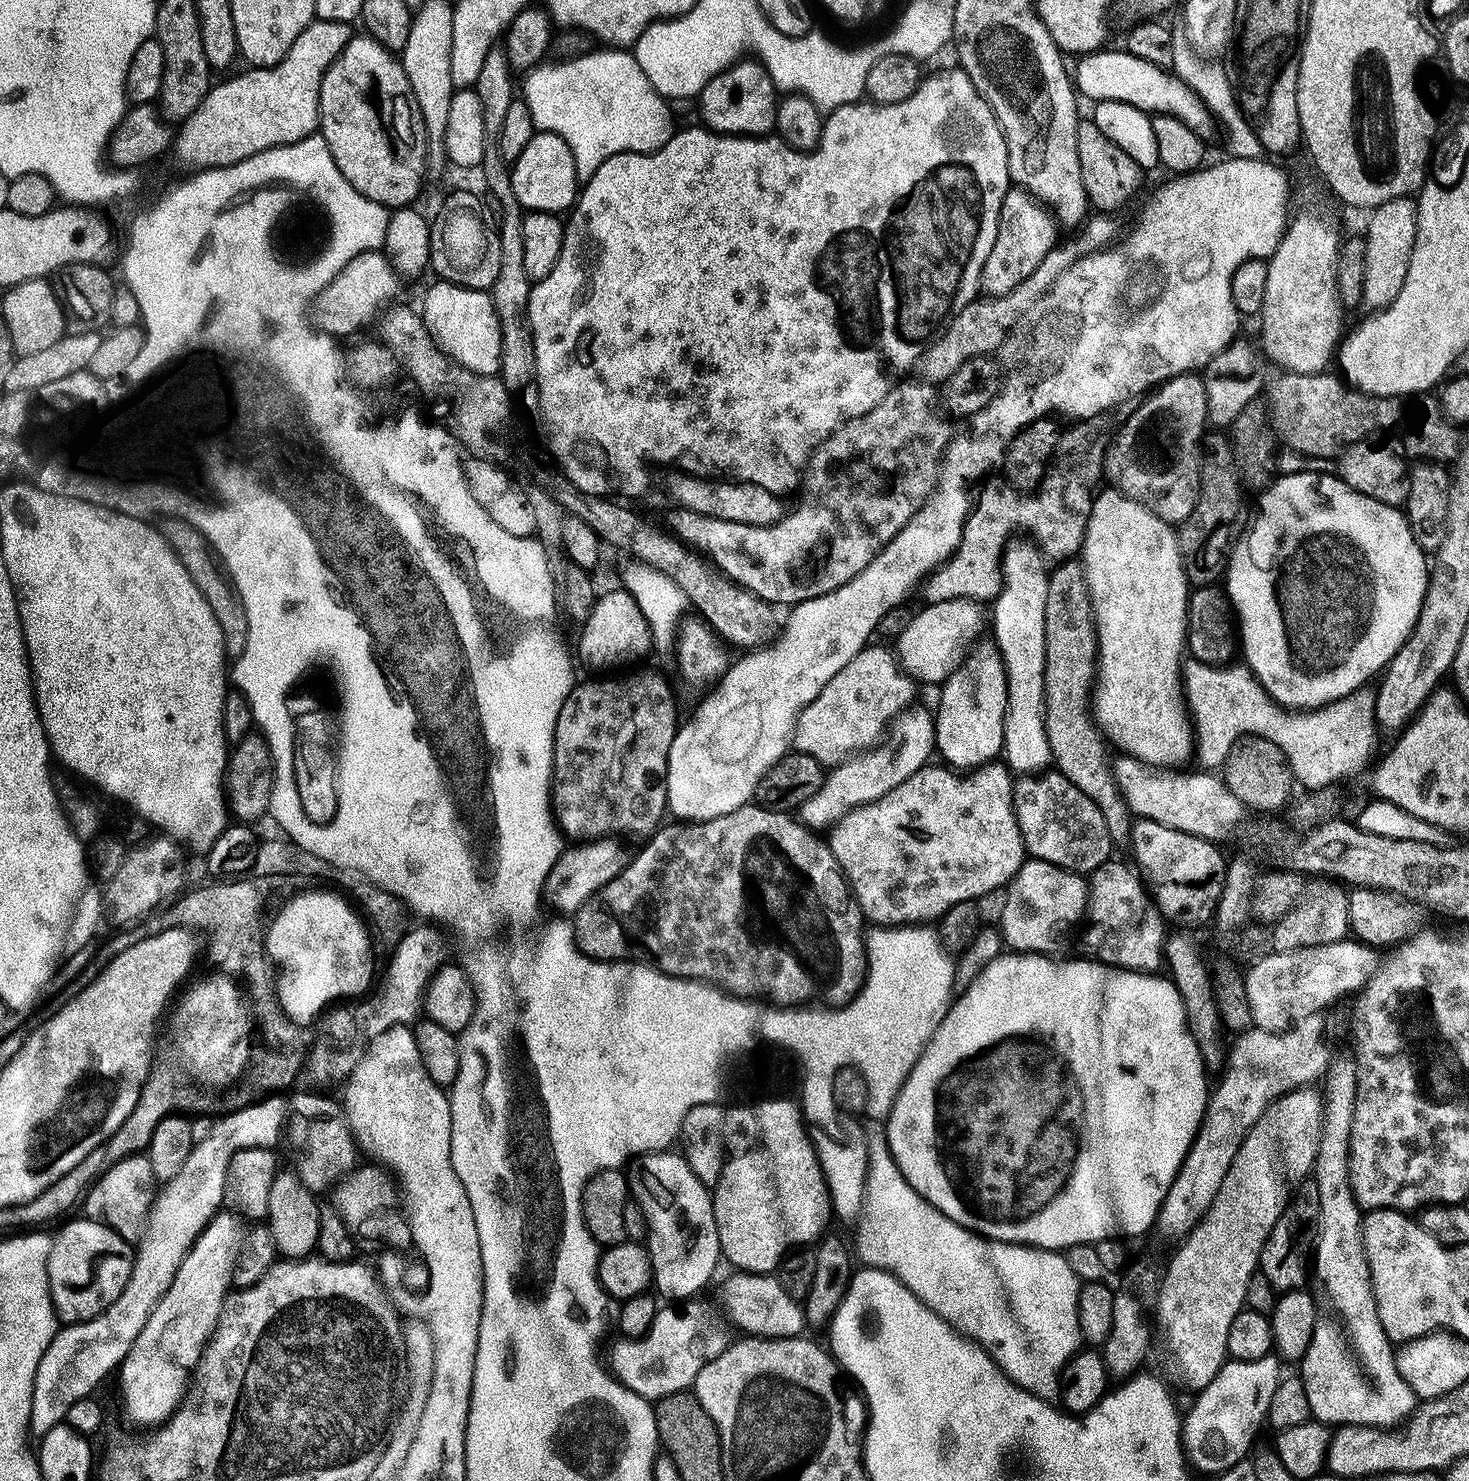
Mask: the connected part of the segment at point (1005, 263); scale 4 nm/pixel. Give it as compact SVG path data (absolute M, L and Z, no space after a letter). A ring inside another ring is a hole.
M1011 187L1004 195L998 233L995 234L994 246L983 267L981 291L989 297L1001 296L1025 281L1038 268L1038 263L1042 262L1049 250L1055 247L1058 240L1056 226L1055 217L1045 205L1033 199L1025 190Z

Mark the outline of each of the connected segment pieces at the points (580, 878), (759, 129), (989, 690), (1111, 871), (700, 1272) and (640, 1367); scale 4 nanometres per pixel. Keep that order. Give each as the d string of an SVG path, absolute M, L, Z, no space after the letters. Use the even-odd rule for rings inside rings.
M601 838L579 843L577 846L565 847L560 854L560 860L552 867L548 881L544 883L543 899L548 900L557 908L557 913L574 914L602 886L606 886L616 877L630 859L630 852L620 845L616 838Z
M741 58L711 80L698 97L700 116L711 131L725 136L767 136L776 127L778 93L770 74L756 58Z
M961 662L939 685L940 705L936 708L936 747L939 759L953 770L971 770L993 763L1004 750L1006 714L1003 665Z
M1108 858L1104 864L1094 869L1091 875L1087 877L1088 910L1086 923L1082 928L1084 944L1092 951L1089 953L1101 964L1126 968L1130 972L1156 974L1161 971L1161 968L1156 964L1156 954L1158 954L1158 948L1165 948L1166 934L1164 934L1164 927L1166 927L1166 921L1161 916L1160 911L1156 909L1156 903L1148 895L1148 890L1144 887L1139 875L1131 867L1129 868L1120 860Z
M672 1151L645 1152L635 1157L626 1175L631 1199L642 1210L648 1223L646 1247L648 1257L652 1259L654 1288L657 1288L664 1296L684 1300L707 1284L708 1279L716 1272L716 1263L721 1263L722 1253L718 1242L718 1230L714 1222L712 1193L709 1185L698 1182L698 1174L690 1170L683 1155L679 1151Z
M659 1307L646 1331L639 1338L620 1338L608 1356L607 1367L625 1388L648 1402L656 1402L665 1396L684 1392L695 1383L701 1361L687 1358L692 1343L708 1324L700 1308L684 1308L675 1312L672 1308Z

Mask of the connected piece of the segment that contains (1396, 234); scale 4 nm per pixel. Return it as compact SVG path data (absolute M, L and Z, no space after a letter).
M1412 196L1394 198L1382 206L1371 209L1368 233L1364 236L1364 304L1368 310L1388 308L1406 282L1406 270L1410 270L1410 254L1414 250L1416 237L1416 201Z

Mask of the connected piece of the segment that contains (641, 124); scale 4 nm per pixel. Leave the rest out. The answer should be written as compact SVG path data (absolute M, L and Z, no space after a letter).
M593 50L572 59L557 59L552 64L541 62L523 77L522 98L530 106L534 126L541 132L558 134L570 146L574 154L574 170L577 181L589 180L614 154L623 152L656 152L671 138L672 112L669 101L650 86L650 78L642 74L635 55L628 50Z

